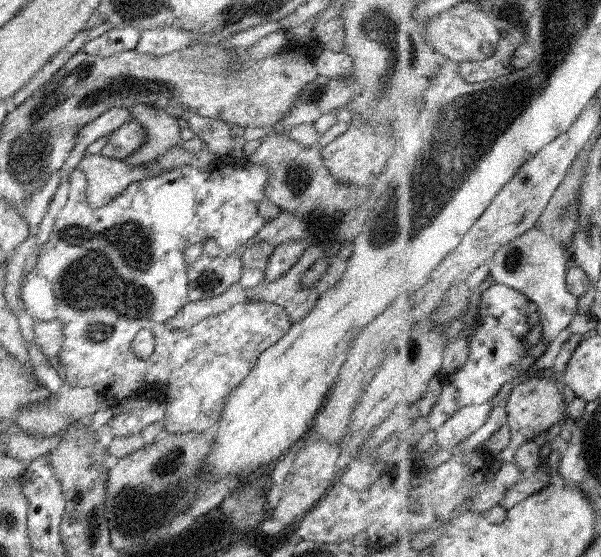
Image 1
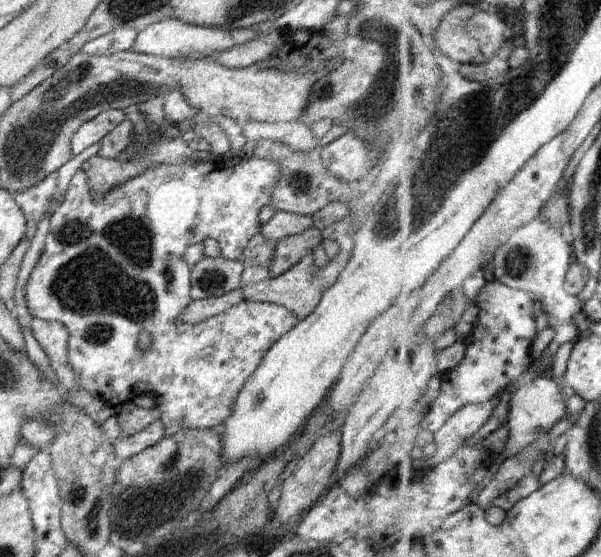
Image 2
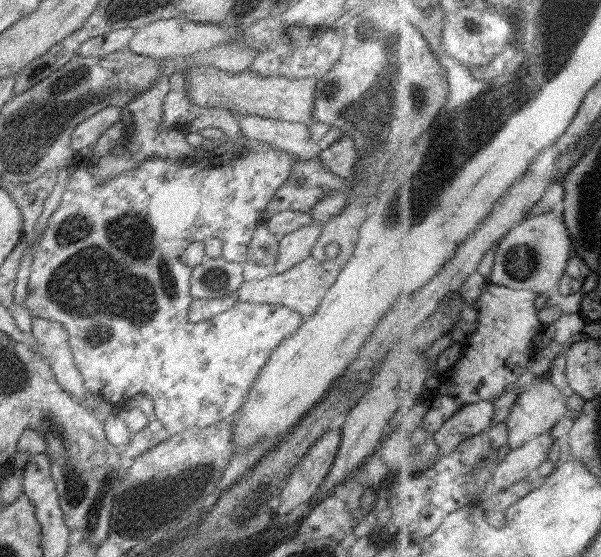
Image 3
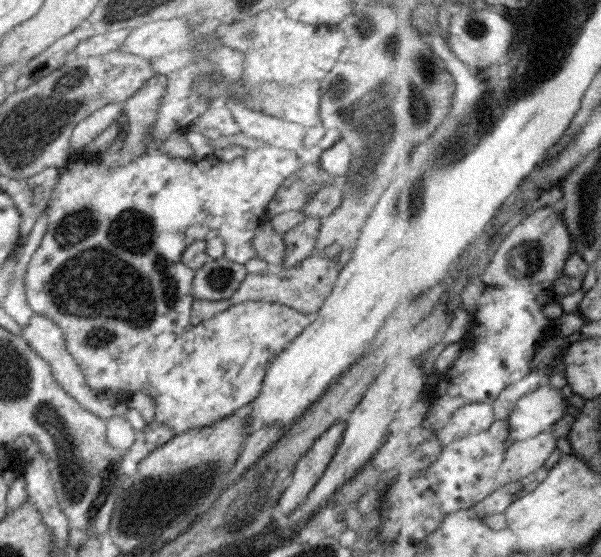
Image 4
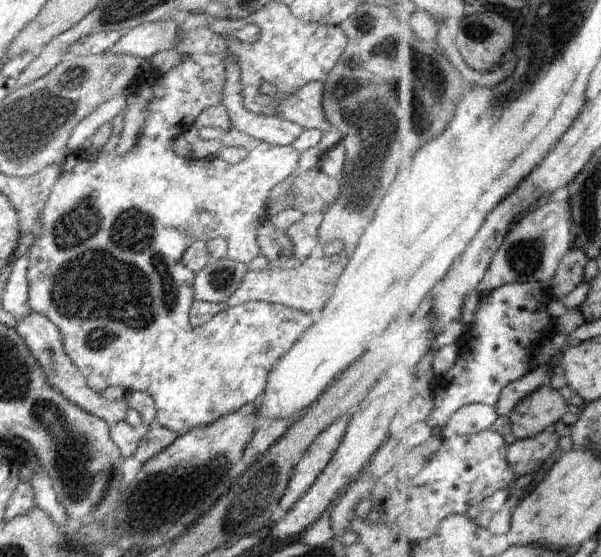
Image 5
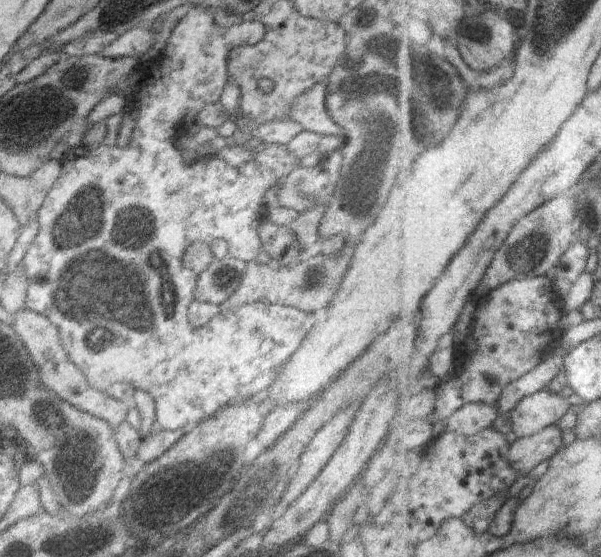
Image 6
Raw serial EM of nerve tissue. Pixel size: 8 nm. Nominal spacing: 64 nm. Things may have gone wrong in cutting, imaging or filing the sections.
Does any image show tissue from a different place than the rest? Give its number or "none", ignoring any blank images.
none

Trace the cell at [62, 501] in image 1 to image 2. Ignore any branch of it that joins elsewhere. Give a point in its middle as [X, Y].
[40, 484]

